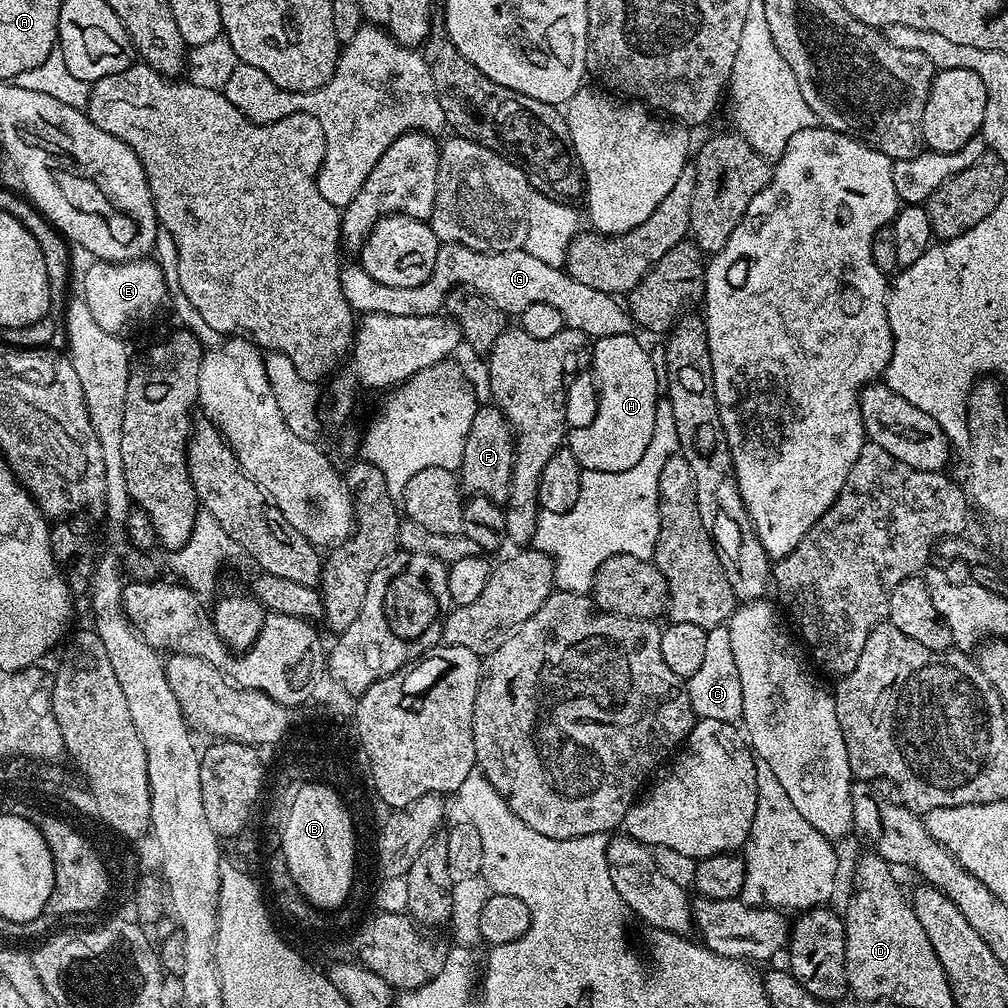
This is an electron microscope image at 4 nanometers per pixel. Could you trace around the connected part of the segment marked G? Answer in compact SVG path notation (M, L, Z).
M441 243L438 262L434 262L434 274L430 274L422 286L382 286L382 282L374 282L374 278L370 278L370 274L366 274L366 270L356 262L345 263L341 267L340 281L342 294L346 294L346 302L356 314L398 314L398 318L435 316L443 309L450 290L462 287L485 296L506 314L518 314L526 310L526 306L534 306L534 302L547 302L562 313L567 327L583 332L589 338L629 334L634 328L632 315L621 301L620 304L616 301L619 299L613 293L593 290L591 286L578 282L578 278L574 278L564 268L549 266L523 248L483 252L466 245Z

